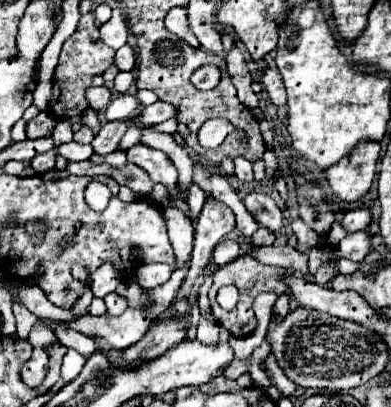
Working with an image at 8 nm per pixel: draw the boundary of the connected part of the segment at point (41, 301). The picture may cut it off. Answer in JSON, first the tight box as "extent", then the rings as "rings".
{"extent":[19,283,77,323],"rings":[[[21,283],[19,285],[19,297],[23,301],[23,305],[35,313],[37,317],[49,317],[49,319],[55,319],[55,321],[65,321],[65,323],[71,323],[73,319],[77,319],[77,315],[73,315],[69,309],[61,309],[57,305],[51,305],[47,299],[45,299],[45,293],[33,285],[29,287],[27,283]]]}

